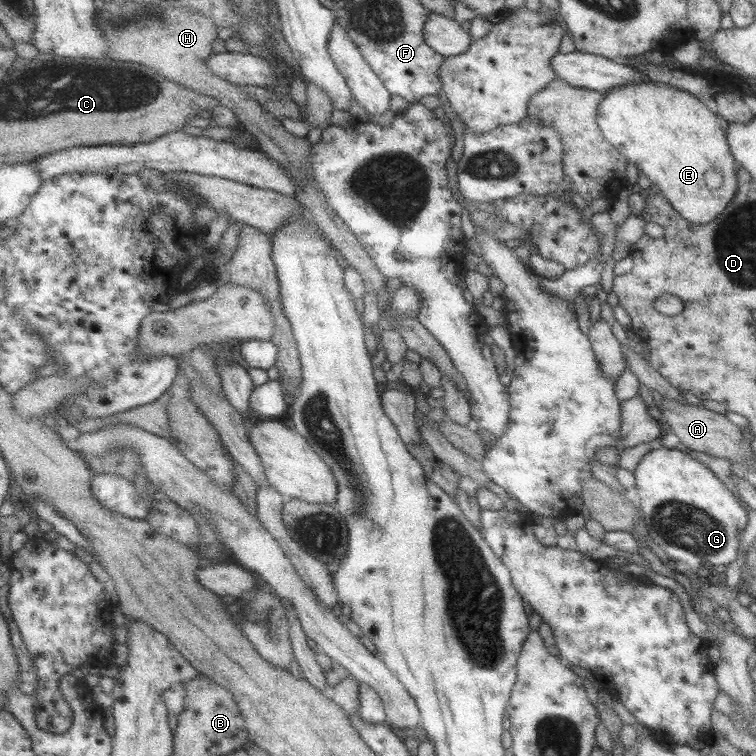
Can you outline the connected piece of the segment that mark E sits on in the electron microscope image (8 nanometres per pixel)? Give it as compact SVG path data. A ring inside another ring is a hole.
M649 81L637 82L637 84L625 84L625 86L615 86L611 90L604 92L603 100L597 104L595 122L603 135L603 138L612 144L627 160L634 164L641 172L663 193L663 196L669 201L669 204L691 224L707 224L712 221L724 208L727 203L732 200L736 188L736 174L734 166L737 164L733 155L730 153L728 144L725 140L723 128L719 125L719 120L713 112L710 112L705 105L701 104L695 96L691 96L685 90L679 90L667 84Z

